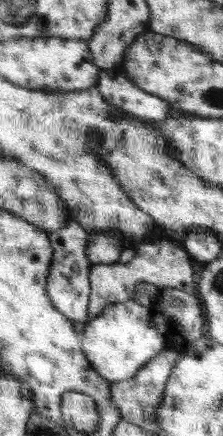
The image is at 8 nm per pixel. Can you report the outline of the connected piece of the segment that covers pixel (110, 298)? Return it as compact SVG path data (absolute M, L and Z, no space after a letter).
M154 240L136 246L136 255L130 262L93 265L90 269L90 302L88 304L88 320L94 320L104 312L104 308L126 300L132 300L136 294L138 283L148 282L161 288L174 288L187 293L196 294L197 284L194 282L194 272L188 254L178 242Z

